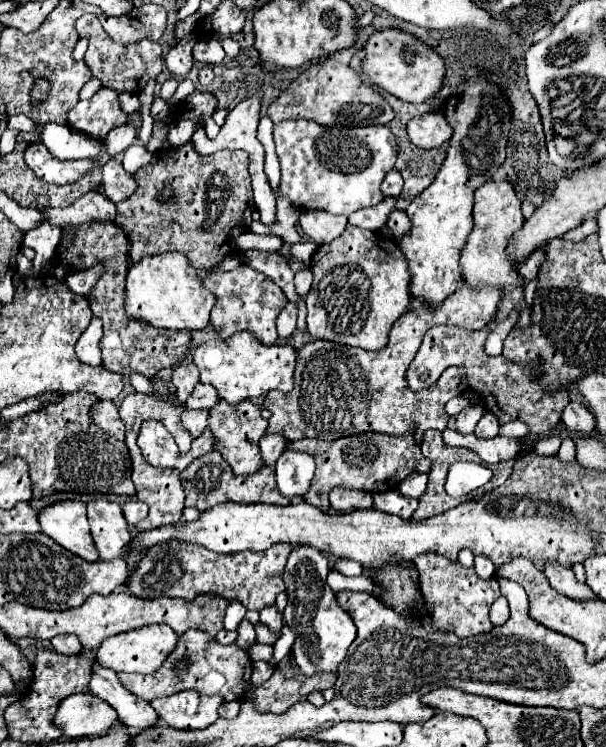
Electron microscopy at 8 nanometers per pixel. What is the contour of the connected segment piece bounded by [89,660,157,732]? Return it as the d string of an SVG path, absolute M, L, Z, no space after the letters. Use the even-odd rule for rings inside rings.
M97 660L93 664L93 674L91 674L91 682L89 682L89 690L103 698L105 702L109 702L117 714L119 714L119 722L145 730L147 726L153 726L157 722L157 714L151 708L149 702L137 698L135 694L131 694L117 678L117 672L103 668Z

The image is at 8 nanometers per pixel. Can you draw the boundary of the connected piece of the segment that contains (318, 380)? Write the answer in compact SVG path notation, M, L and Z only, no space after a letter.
M459 286L437 310L427 306L413 308L405 312L391 328L389 342L377 352L367 352L363 348L333 344L327 340L313 340L299 350L295 368L295 386L291 392L283 394L271 390L265 396L263 406L271 410L269 426L265 434L279 434L285 440L339 440L343 436L359 432L383 432L391 436L413 434L421 444L427 430L445 430L449 414L445 412L447 400L467 392L465 372L459 366L451 366L441 374L441 378L419 392L409 390L405 382L405 370L411 358L417 354L427 330L439 324L459 326L465 330L479 330L489 322L491 314L497 310L501 298L499 288L469 290L469 286Z

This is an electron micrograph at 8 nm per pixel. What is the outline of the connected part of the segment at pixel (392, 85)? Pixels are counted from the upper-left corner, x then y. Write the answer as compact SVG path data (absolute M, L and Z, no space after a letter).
M395 28L377 30L369 36L367 44L363 46L363 52L365 52L365 58L361 60L363 74L375 86L397 96L399 100L407 100L415 104L425 102L431 96L435 96L443 84L443 74L445 74L443 58L437 56L429 46L425 46L413 34Z

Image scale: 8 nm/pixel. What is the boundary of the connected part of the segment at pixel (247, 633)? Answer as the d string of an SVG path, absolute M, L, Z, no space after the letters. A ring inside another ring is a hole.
M245 618L241 624L239 624L237 632L239 632L237 646L241 646L243 650L245 650L249 644L253 644L253 642L255 642L255 630L253 630L253 624L251 624L247 618Z

